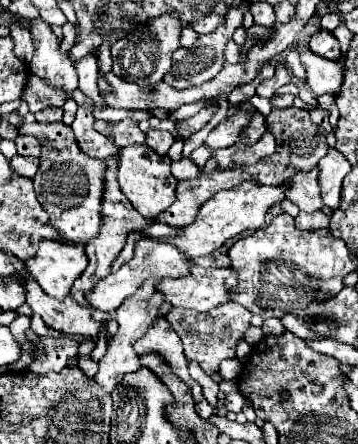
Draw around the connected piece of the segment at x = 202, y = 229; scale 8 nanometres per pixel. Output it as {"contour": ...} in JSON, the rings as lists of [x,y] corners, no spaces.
{"contour":[[[245,180],[237,188],[233,188],[233,190],[221,190],[211,200],[207,200],[207,204],[201,206],[195,222],[189,224],[189,226],[185,226],[185,230],[183,230],[181,236],[167,238],[167,242],[175,244],[189,258],[211,254],[217,248],[221,248],[225,240],[237,236],[239,232],[243,232],[247,228],[261,228],[263,226],[263,218],[269,212],[269,208],[273,204],[285,200],[285,198],[287,198],[285,184],[263,186],[263,184],[257,184],[255,180]]]}

